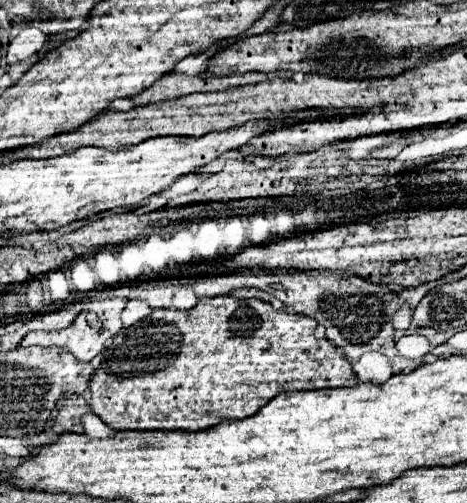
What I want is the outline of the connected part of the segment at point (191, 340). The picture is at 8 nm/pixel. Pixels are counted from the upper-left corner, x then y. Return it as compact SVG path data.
M214 297L204 303L198 303L190 311L172 311L172 309L154 309L154 313L146 319L142 319L138 325L128 327L120 333L124 339L122 345L114 349L104 351L104 363L100 365L98 373L90 381L90 407L92 411L108 423L116 431L204 431L210 429L226 419L246 419L256 415L272 397L276 397L282 391L308 391L308 389L334 389L334 387L354 387L358 385L358 377L354 375L354 369L350 361L340 353L328 339L318 339L316 333L318 323L312 317L304 315L290 315L282 309L274 309L270 303L260 299L234 299L234 297Z

